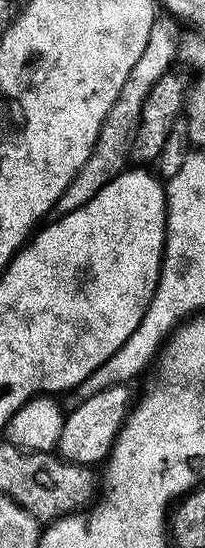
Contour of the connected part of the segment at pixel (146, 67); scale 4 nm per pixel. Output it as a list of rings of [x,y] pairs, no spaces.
[[[170,18],[164,19],[166,20],[155,19],[152,34],[148,38],[148,46],[144,46],[144,54],[140,54],[136,66],[132,66],[132,71],[128,73],[128,78],[124,78],[124,86],[120,86],[120,94],[116,94],[116,102],[112,102],[112,110],[108,110],[100,126],[100,134],[96,138],[88,162],[84,162],[84,166],[76,174],[68,190],[64,190],[64,194],[58,200],[56,208],[59,213],[71,212],[84,206],[97,192],[104,190],[104,186],[108,186],[112,178],[126,171],[130,160],[130,143],[134,137],[134,131],[138,129],[140,110],[144,106],[144,100],[148,98],[152,86],[160,82],[162,75],[171,71],[178,55],[180,34],[173,28],[176,26],[175,21]]]

